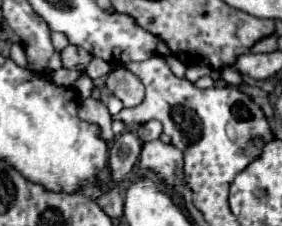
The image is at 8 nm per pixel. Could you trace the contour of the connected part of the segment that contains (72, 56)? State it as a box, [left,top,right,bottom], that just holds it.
[60,45,92,69]

